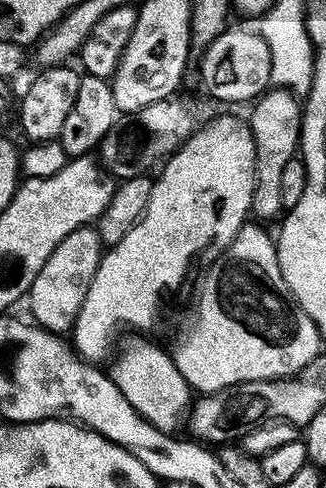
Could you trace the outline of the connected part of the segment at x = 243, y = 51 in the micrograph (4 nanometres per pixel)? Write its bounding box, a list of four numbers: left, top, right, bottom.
[198,30,272,104]

